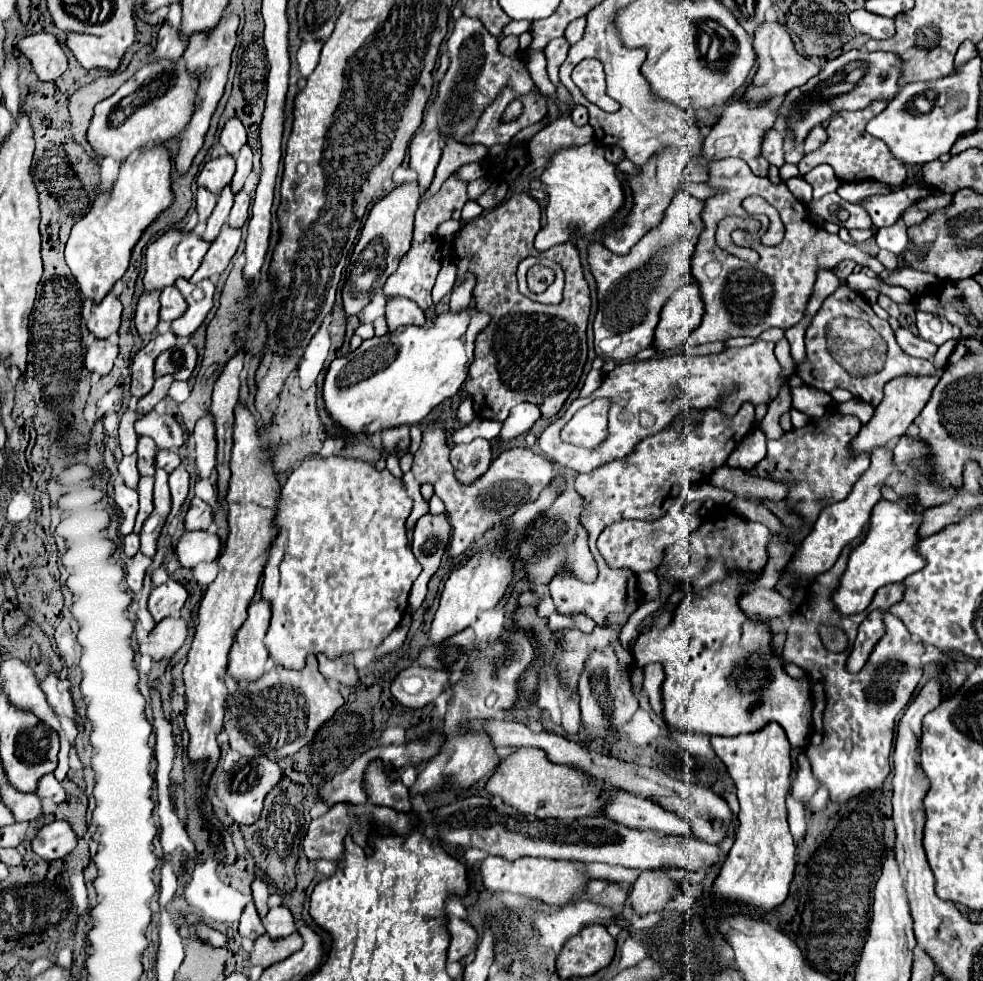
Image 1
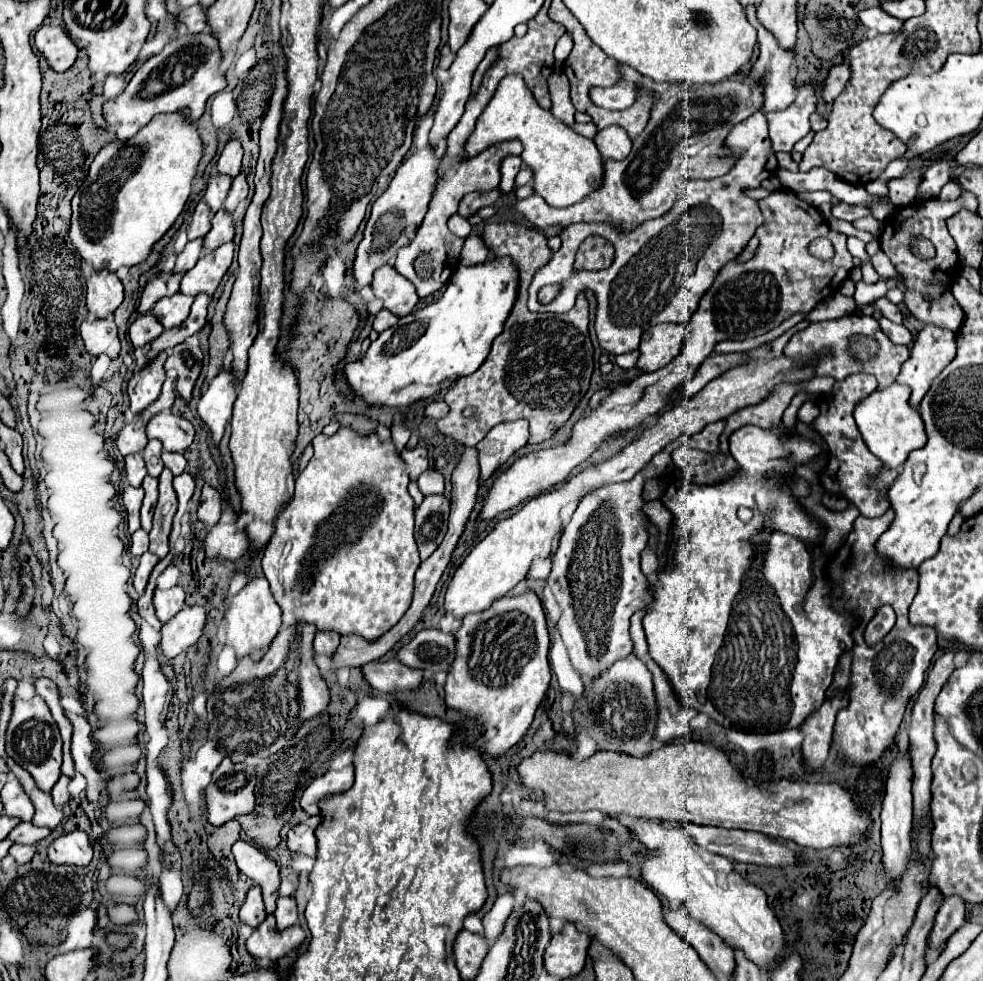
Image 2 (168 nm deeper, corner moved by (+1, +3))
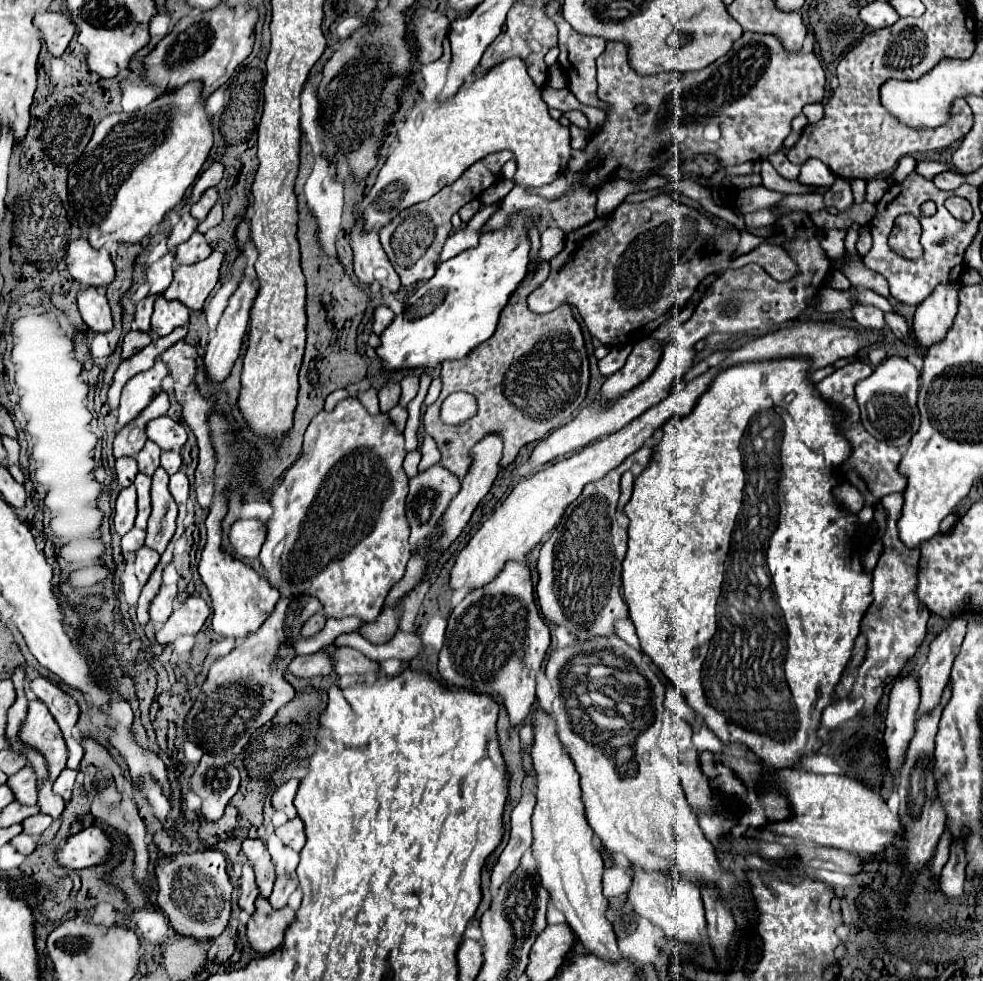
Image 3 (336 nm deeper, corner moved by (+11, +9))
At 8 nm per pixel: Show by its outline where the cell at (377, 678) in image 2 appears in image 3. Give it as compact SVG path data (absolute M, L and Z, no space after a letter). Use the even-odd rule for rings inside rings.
M331 647L331 651L327 651L327 655L333 661L333 671L343 677L343 675L365 675L365 673L377 673L379 671L379 663L367 659L363 653L359 653L357 649L351 647Z

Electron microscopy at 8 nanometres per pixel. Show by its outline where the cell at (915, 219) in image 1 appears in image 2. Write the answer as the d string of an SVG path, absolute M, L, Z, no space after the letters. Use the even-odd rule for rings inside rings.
M949 181L949 183L941 189L939 199L941 199L941 201L955 201L955 199L959 199L961 193L963 193L963 191L961 191L961 187L957 185L957 181Z

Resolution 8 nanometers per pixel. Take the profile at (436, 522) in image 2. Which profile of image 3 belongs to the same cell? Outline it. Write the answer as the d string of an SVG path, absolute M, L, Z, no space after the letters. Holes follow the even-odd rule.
M439 463L417 473L411 481L409 481L409 495L407 495L407 519L411 525L411 537L409 543L415 547L417 541L425 539L441 521L441 515L445 513L445 509L449 507L449 501L459 493L461 489L461 479L457 475L453 475L451 471L447 471L445 467L441 467Z

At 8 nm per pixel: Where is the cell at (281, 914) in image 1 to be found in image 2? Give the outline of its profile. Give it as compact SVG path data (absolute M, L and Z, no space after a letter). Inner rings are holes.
M279 897L277 899L277 909L275 909L275 919L277 919L277 929L283 931L291 925L297 923L297 905L295 899L291 897Z

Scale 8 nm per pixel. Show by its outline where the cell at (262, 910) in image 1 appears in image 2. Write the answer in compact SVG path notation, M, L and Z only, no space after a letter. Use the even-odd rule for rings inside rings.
M237 841L233 845L233 857L243 875L247 875L255 885L263 889L265 911L275 911L275 901L279 897L279 867L257 847L247 841Z

